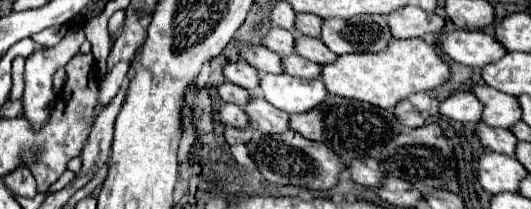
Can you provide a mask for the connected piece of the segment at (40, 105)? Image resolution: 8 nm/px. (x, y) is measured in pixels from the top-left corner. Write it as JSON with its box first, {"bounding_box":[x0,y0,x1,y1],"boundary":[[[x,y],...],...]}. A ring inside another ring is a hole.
{"bounding_box":[21,32,85,132],"boundary":[[[67,32],[65,38],[57,46],[41,50],[41,52],[33,52],[33,56],[27,58],[27,62],[25,62],[25,92],[23,92],[21,102],[23,102],[23,116],[29,120],[29,124],[35,132],[39,132],[45,126],[45,122],[49,122],[49,116],[51,116],[51,102],[55,100],[55,94],[51,90],[53,72],[59,66],[65,66],[69,62],[69,58],[79,50],[83,40],[85,40],[83,32]]]}

